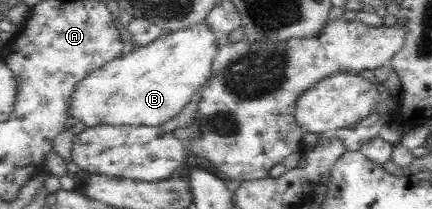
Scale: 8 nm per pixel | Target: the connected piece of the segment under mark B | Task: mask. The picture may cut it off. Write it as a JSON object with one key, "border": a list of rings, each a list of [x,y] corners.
{"border":[[[206,21],[199,22],[187,29],[177,29],[170,34],[161,35],[152,43],[138,46],[125,52],[122,57],[109,61],[101,69],[89,73],[77,86],[69,101],[69,115],[86,126],[107,125],[144,125],[161,126],[161,123],[173,119],[212,75],[212,63],[217,54],[217,37]]]}

